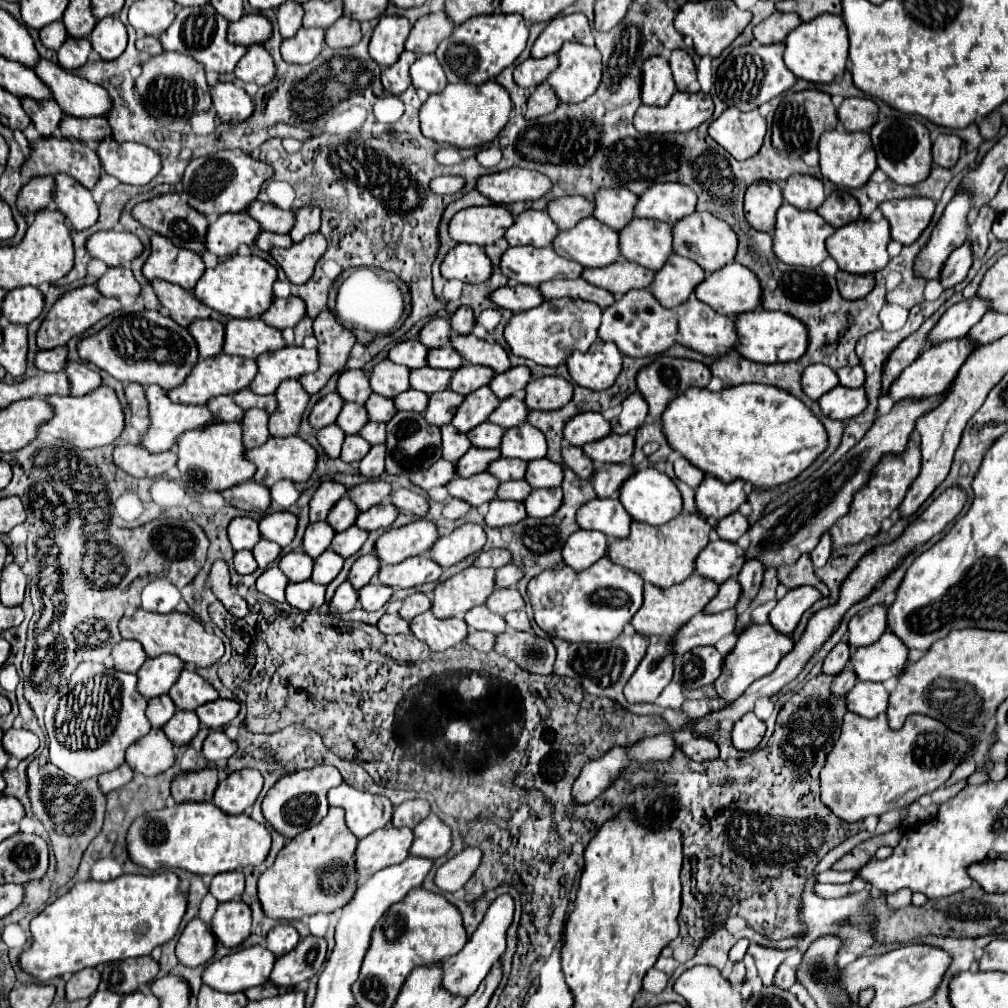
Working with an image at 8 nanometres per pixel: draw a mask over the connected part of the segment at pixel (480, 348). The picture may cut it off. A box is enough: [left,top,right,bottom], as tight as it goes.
[450,334,510,372]

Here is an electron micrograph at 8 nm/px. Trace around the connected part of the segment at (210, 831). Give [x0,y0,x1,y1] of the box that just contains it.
[128,802,270,874]

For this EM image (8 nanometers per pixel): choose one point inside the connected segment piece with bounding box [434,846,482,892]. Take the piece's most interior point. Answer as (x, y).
(452, 876)

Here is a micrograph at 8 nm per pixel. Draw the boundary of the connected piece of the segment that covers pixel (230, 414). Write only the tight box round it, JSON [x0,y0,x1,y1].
[206,396,244,422]

